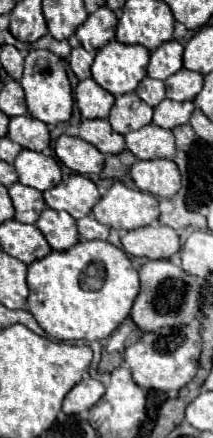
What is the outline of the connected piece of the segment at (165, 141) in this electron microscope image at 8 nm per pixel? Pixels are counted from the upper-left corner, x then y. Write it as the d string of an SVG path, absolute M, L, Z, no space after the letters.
M147 124L135 132L125 134L125 144L127 150L131 150L141 160L153 160L153 158L173 160L177 154L173 132L159 128L155 124Z

